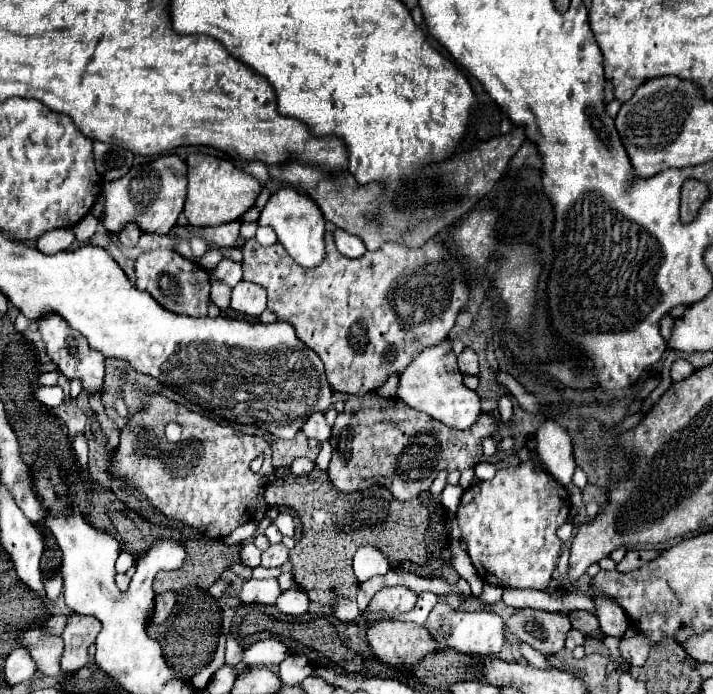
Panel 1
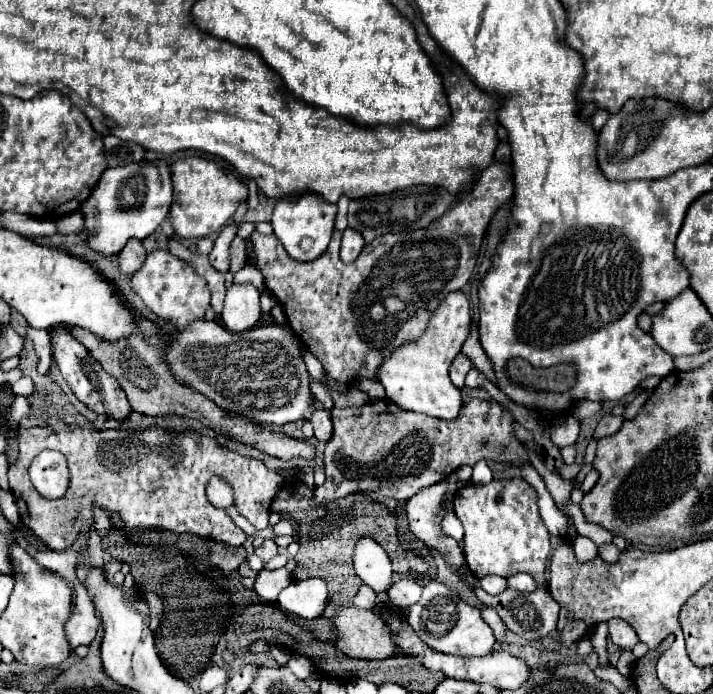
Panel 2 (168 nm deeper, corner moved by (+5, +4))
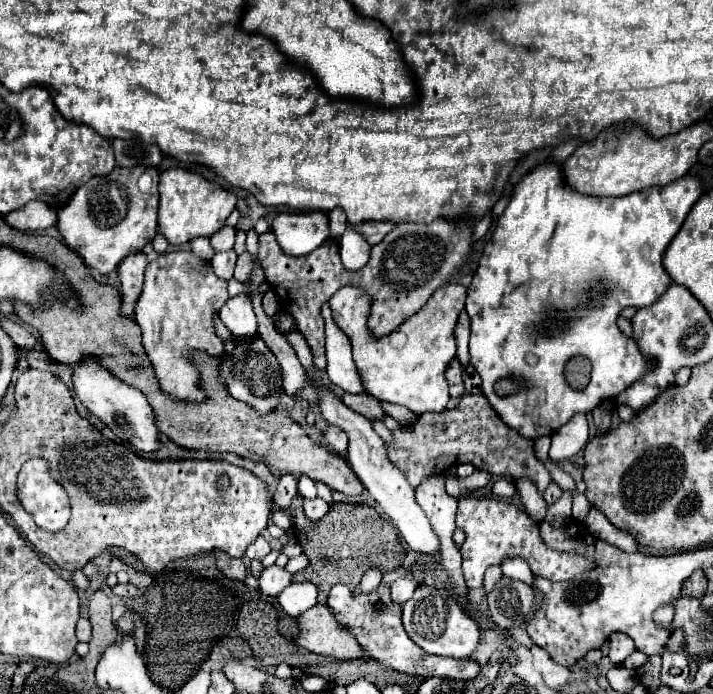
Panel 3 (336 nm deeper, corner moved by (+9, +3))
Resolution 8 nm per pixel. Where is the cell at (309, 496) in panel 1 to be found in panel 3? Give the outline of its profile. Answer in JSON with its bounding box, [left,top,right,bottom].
[282,495,402,605]

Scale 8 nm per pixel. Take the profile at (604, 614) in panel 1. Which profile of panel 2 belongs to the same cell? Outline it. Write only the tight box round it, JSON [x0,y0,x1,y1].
[608,620,640,650]

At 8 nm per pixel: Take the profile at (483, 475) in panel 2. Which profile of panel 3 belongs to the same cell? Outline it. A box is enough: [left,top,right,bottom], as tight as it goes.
[492,479,516,498]

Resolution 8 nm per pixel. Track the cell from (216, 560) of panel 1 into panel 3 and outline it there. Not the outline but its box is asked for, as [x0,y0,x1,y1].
[215,550,246,581]

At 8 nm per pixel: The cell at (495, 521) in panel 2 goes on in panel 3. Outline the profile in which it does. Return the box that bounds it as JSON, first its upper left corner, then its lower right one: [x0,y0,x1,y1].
[456,495,590,589]

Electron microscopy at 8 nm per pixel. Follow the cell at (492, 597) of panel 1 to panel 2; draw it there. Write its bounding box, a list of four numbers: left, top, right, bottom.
[480,576,508,596]

